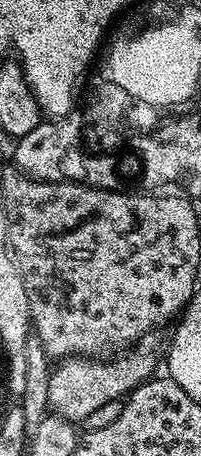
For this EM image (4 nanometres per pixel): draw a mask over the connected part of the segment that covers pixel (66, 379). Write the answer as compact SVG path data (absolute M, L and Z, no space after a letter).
M154 334L147 335L130 349L114 357L68 357L62 360L49 377L50 410L62 419L79 425L100 405L130 396L135 388L140 387L156 374L155 366L158 363L160 366L161 347L159 351L159 343L155 338Z

